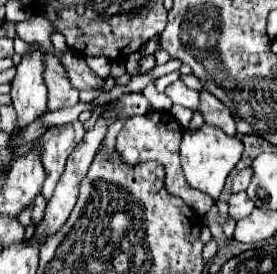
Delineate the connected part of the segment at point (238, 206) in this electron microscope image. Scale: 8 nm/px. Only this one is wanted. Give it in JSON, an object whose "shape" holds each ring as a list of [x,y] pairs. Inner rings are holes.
{"shape":[[[246,192],[232,194],[232,198],[230,198],[228,206],[230,206],[230,216],[232,216],[234,220],[242,220],[242,218],[250,216],[250,212],[256,208],[256,206],[252,204],[252,200],[248,198],[248,194],[246,194]]]}

